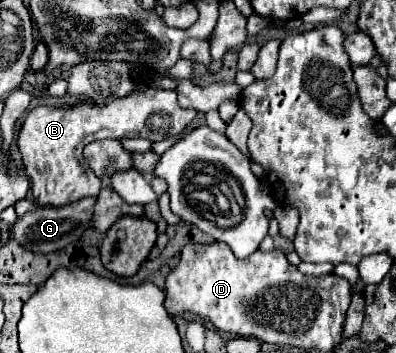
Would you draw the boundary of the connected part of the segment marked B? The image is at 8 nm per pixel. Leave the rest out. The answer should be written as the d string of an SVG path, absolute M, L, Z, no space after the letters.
M143 87L139 91L133 91L129 97L117 99L113 103L107 105L89 105L89 103L77 103L69 109L53 109L53 107L35 107L29 111L27 119L23 121L21 129L19 129L19 137L17 137L17 147L19 153L23 157L25 163L25 173L31 177L31 185L33 185L33 195L37 199L39 205L67 205L71 201L83 199L83 197L95 197L101 189L101 179L93 175L91 167L83 167L83 149L91 143L97 141L93 139L99 131L107 133L107 137L115 137L115 139L135 139L135 137L143 137L149 141L163 141L169 139L173 135L177 135L179 131L183 131L197 113L187 113L185 109L179 107L177 103L177 93L175 91L167 91L167 89L155 89L155 87Z

